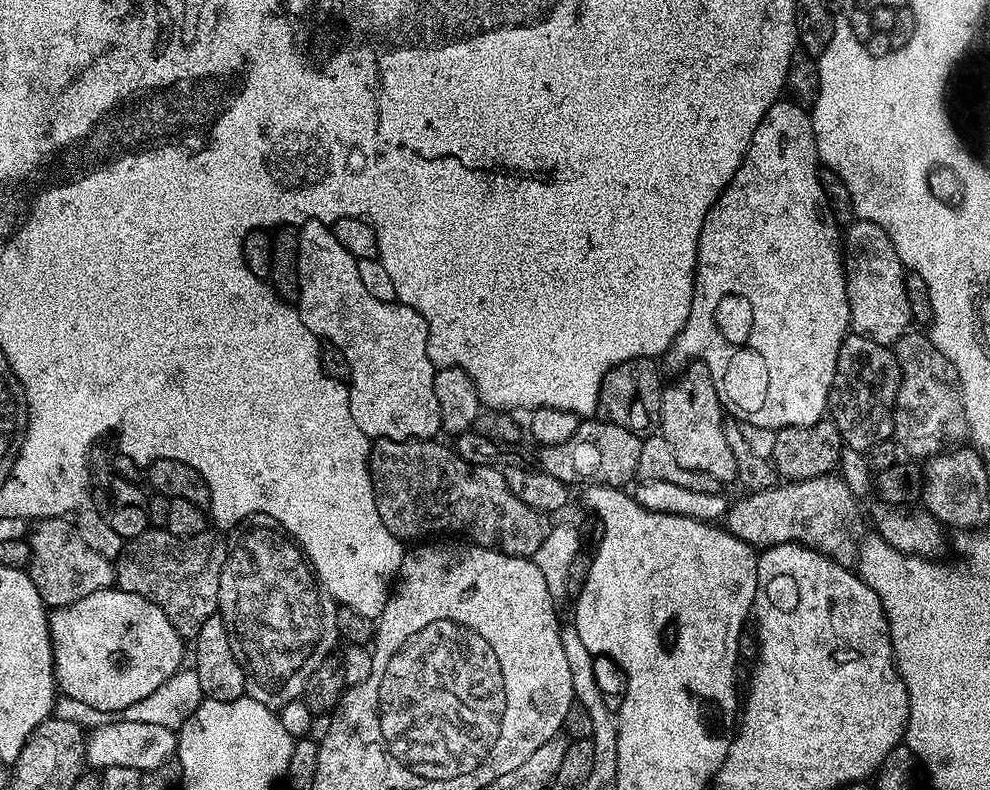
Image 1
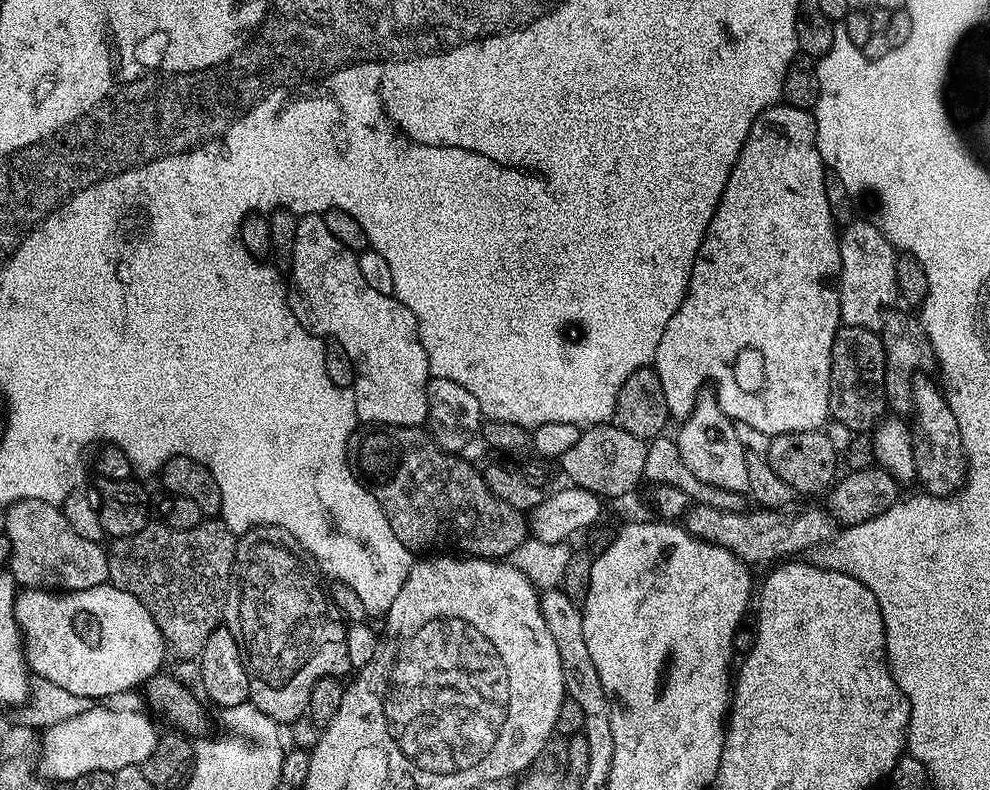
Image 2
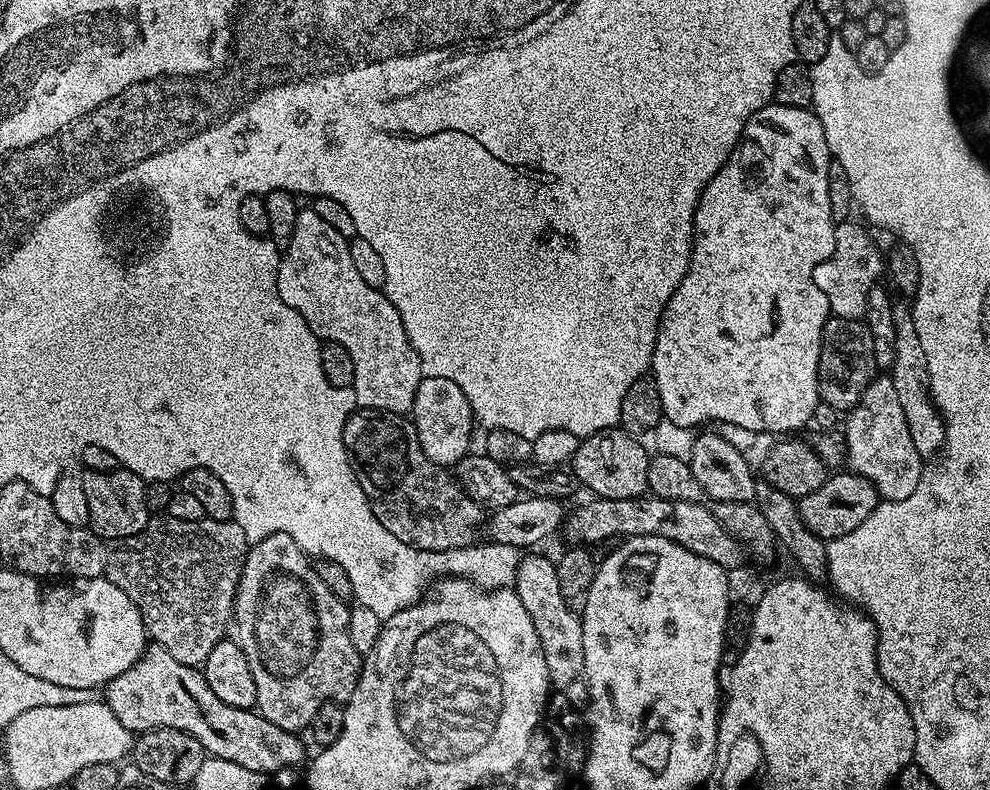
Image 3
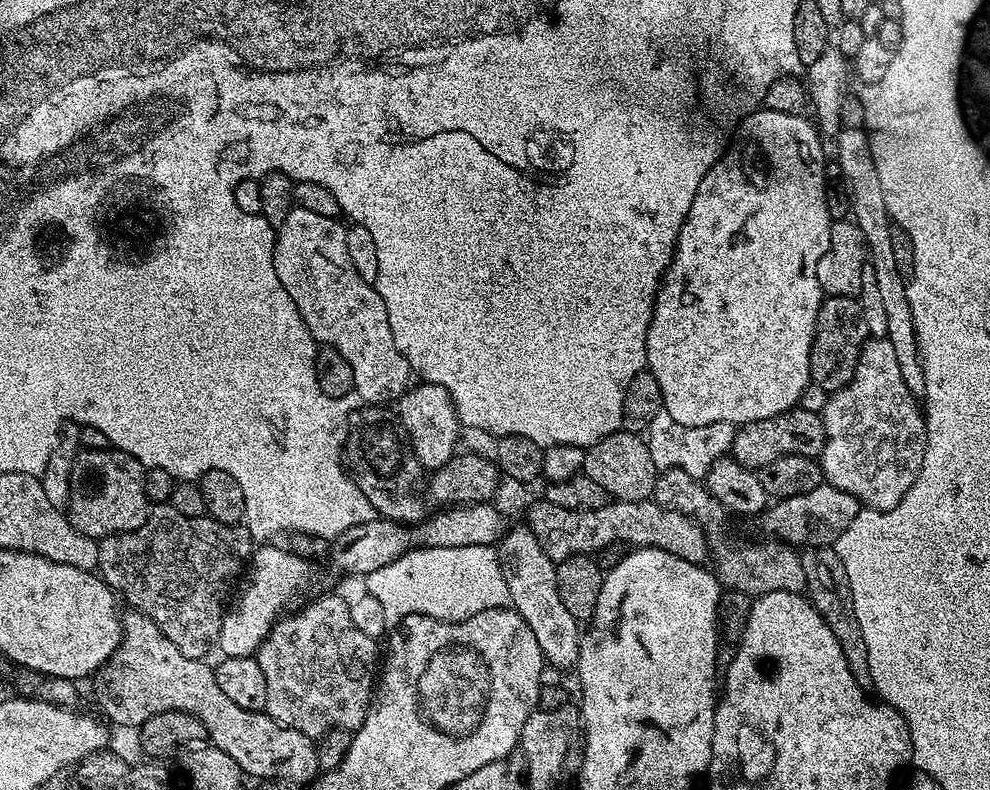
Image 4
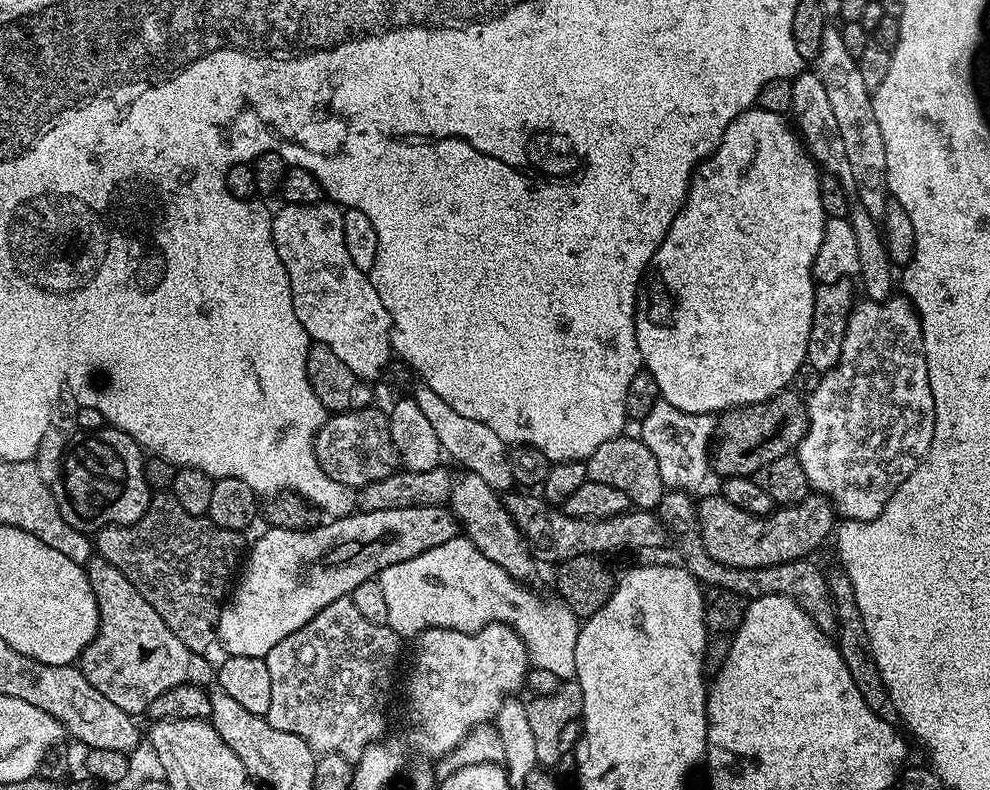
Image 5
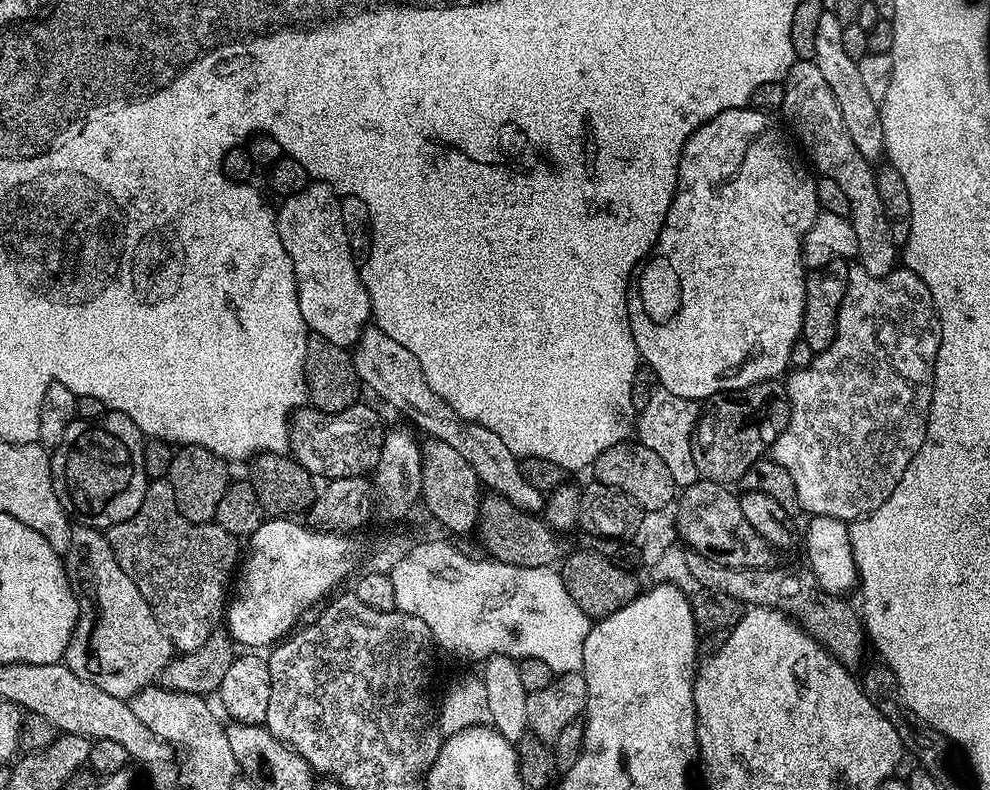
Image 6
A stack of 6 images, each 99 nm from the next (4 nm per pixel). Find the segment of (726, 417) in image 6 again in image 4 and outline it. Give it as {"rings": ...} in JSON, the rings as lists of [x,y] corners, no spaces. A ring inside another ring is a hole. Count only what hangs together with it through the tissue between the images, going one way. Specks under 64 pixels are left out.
{"rings":[[[797,406],[782,414],[774,414],[774,418],[762,418],[739,425],[730,451],[732,459],[742,466],[759,470],[762,466],[766,466],[766,462],[774,462],[774,458],[786,458],[790,454],[819,457],[826,442],[824,418],[819,411],[811,412],[804,407]]]}

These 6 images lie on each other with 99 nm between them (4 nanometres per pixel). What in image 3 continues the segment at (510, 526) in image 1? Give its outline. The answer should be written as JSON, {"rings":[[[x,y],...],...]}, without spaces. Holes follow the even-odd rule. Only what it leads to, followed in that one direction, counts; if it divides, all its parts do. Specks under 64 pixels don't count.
{"rings":[[[394,412],[353,414],[348,417],[348,421],[344,427],[344,445],[348,451],[348,460],[352,464],[354,474],[358,478],[362,490],[372,502],[372,509],[378,518],[378,522],[382,522],[382,526],[386,526],[386,530],[390,530],[390,534],[394,534],[394,538],[398,538],[398,542],[406,542],[406,546],[414,546],[418,550],[430,550],[431,552],[445,552],[446,550],[454,550],[455,548],[471,548],[477,543],[478,537],[476,535],[479,532],[481,535],[482,529],[486,524],[485,509],[481,508],[478,502],[474,502],[474,498],[470,498],[470,494],[466,494],[464,487],[458,483],[455,475],[449,469],[443,468],[441,464],[430,462],[430,458],[426,458],[426,454],[422,454],[422,446],[418,442],[416,427],[412,425],[411,419]]]}

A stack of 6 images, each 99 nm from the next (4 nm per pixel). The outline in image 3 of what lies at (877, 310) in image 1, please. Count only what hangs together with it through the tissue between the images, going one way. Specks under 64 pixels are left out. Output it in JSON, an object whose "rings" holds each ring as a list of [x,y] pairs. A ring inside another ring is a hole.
{"rings":[[[849,218],[837,223],[834,230],[834,254],[826,258],[818,266],[814,266],[814,286],[826,294],[829,313],[833,316],[861,319],[866,310],[866,298],[870,298],[870,290],[877,287],[876,280],[886,268],[886,260],[882,248],[876,245],[876,240],[867,232],[869,229],[863,223],[855,224],[855,219]]]}

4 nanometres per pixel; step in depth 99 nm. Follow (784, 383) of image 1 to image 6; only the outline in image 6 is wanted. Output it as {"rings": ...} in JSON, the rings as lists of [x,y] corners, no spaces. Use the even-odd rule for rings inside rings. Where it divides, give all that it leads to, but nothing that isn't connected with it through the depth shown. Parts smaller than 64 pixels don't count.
{"rings":[[[751,106],[731,108],[725,112],[719,112],[714,118],[710,118],[702,126],[698,126],[698,130],[694,130],[694,134],[690,134],[680,155],[676,193],[670,202],[667,214],[664,215],[662,230],[658,234],[652,251],[639,265],[638,271],[632,279],[628,281],[630,330],[634,334],[634,342],[640,351],[641,361],[652,371],[655,383],[661,389],[676,394],[678,398],[704,402],[711,397],[719,396],[721,392],[737,392],[746,386],[761,384],[763,380],[776,380],[780,378],[780,375],[783,377],[789,371],[788,363],[792,360],[796,340],[798,344],[801,339],[800,327],[804,321],[804,282],[806,279],[802,238],[810,230],[817,212],[821,211],[821,206],[816,201],[817,177],[806,167],[805,161],[798,155],[797,149],[795,147],[792,149],[788,145],[789,137],[787,135],[784,137],[780,133],[781,125],[779,123],[776,125],[772,120],[775,119],[769,113],[757,112]]]}

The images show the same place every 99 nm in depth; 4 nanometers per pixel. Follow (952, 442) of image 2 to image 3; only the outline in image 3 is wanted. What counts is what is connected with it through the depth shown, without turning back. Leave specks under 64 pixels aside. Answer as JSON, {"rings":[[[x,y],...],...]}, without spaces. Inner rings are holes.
{"rings":[[[896,302],[892,305],[894,314],[894,362],[890,369],[890,375],[894,382],[894,390],[898,394],[902,414],[906,414],[906,427],[910,430],[910,439],[914,442],[914,450],[918,450],[921,458],[932,458],[944,447],[944,420],[936,410],[936,403],[932,401],[930,390],[930,370],[926,366],[926,353],[922,351],[922,342],[918,338],[918,326],[914,326],[911,307],[907,303]]]}

